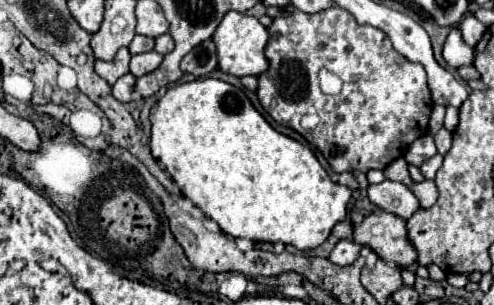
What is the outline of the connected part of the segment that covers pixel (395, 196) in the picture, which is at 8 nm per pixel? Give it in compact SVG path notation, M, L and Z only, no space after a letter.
M383 180L381 184L371 184L369 200L377 208L391 212L403 220L409 220L415 214L415 210L419 208L419 200L415 198L415 194L405 184L393 182L393 180Z

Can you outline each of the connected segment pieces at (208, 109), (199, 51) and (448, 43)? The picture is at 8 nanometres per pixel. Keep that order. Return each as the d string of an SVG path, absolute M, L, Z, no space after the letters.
M199 78L199 80L193 80L193 82L185 82L185 84L175 84L167 90L167 94L151 110L151 152L153 152L153 158L159 164L163 164L163 168L171 174L171 178L177 182L181 192L207 218L217 222L219 228L225 234L231 234L235 238L249 238L249 240L255 240L255 242L273 242L273 244L283 242L283 244L293 244L297 250L315 250L317 246L321 246L327 240L333 226L343 222L345 216L347 216L347 202L351 198L351 190L347 186L335 184L329 178L329 174L325 172L325 168L321 166L321 162L317 160L317 156L307 146L303 146L301 142L273 130L269 126L269 122L253 108L253 104L249 102L249 98L245 96L243 90L231 86L223 80L217 80L217 78Z
M213 40L201 42L181 60L181 70L193 76L207 76L215 68L217 68L217 54Z
M459 26L451 28L451 32L449 32L449 36L443 44L443 58L453 68L473 64L473 50L471 50L469 44L465 44Z

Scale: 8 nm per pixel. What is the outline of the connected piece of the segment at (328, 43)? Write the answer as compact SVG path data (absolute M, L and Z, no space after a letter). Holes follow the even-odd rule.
M293 4L283 6L281 16L275 16L269 30L269 42L265 48L265 56L269 60L269 68L257 78L259 88L257 96L261 100L261 106L269 112L269 116L287 128L293 128L299 132L307 142L317 140L317 148L327 158L329 166L335 172L351 172L361 170L369 172L371 168L383 170L389 166L395 158L403 156L411 142L419 136L427 134L427 120L431 114L431 96L427 88L425 70L421 64L407 60L401 56L389 36L373 26L361 26L355 22L353 14L345 12L339 6L327 8L325 12L305 14ZM327 68L329 72L335 72L343 80L343 92L337 96L327 96L319 90L319 70ZM279 96L279 108L269 108ZM305 114L317 114L321 120L315 130L303 130L301 118Z

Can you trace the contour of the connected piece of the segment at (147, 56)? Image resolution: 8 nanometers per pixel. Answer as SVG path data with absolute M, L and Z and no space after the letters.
M155 50L143 52L143 54L135 54L135 56L131 58L131 74L137 76L137 78L143 76L143 74L149 74L149 72L153 72L155 68L159 68L161 60L163 60L163 56L161 56L159 52L155 52Z

